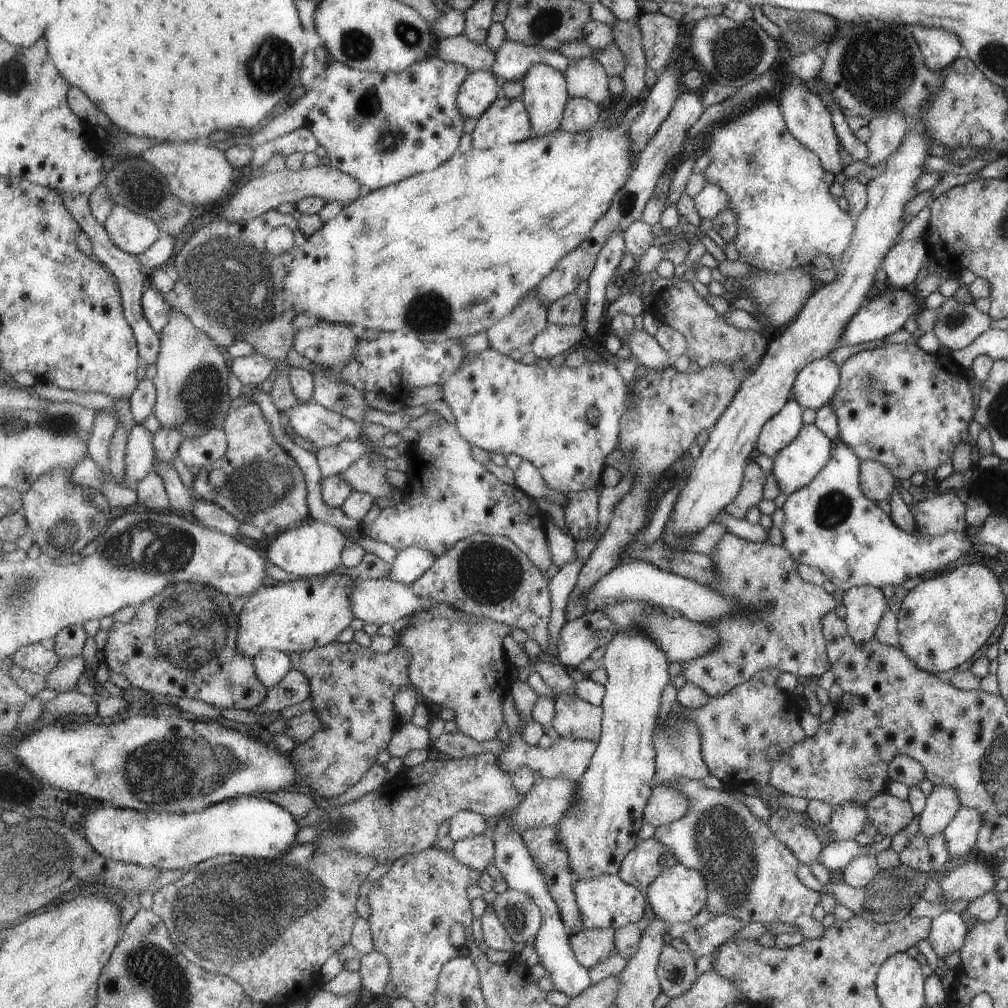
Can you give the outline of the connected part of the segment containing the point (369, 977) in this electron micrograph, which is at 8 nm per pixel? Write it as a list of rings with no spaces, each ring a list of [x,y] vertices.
[[[375,950],[361,959],[362,967],[359,970],[362,977],[361,986],[373,994],[385,994],[392,973],[389,957]]]

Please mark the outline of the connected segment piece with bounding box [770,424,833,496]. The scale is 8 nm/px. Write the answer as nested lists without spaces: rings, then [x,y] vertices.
[[[814,424],[803,425],[798,436],[785,448],[778,451],[773,458],[773,467],[770,474],[773,474],[777,481],[780,493],[790,495],[793,491],[805,487],[830,460],[833,450],[833,441],[827,438]]]

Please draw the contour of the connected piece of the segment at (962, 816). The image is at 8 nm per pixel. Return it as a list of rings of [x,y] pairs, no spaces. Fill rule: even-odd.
[[[960,806],[951,822],[942,830],[950,859],[969,854],[978,837],[981,817],[974,808]]]

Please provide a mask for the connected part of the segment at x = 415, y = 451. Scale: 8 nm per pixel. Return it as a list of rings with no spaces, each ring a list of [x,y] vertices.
[[[441,416],[436,428],[419,432],[419,440],[411,443],[407,450],[411,461],[407,471],[410,476],[407,494],[395,507],[384,508],[376,519],[363,524],[363,534],[380,543],[390,544],[399,552],[417,545],[430,550],[437,558],[449,552],[460,540],[475,533],[499,535],[514,540],[543,572],[548,571],[553,559],[547,544],[545,512],[541,512],[537,502],[533,502],[532,496],[523,489],[514,484],[503,484],[495,474],[487,472],[484,464],[475,460],[473,447],[470,440],[459,432],[457,424],[451,424]]]

